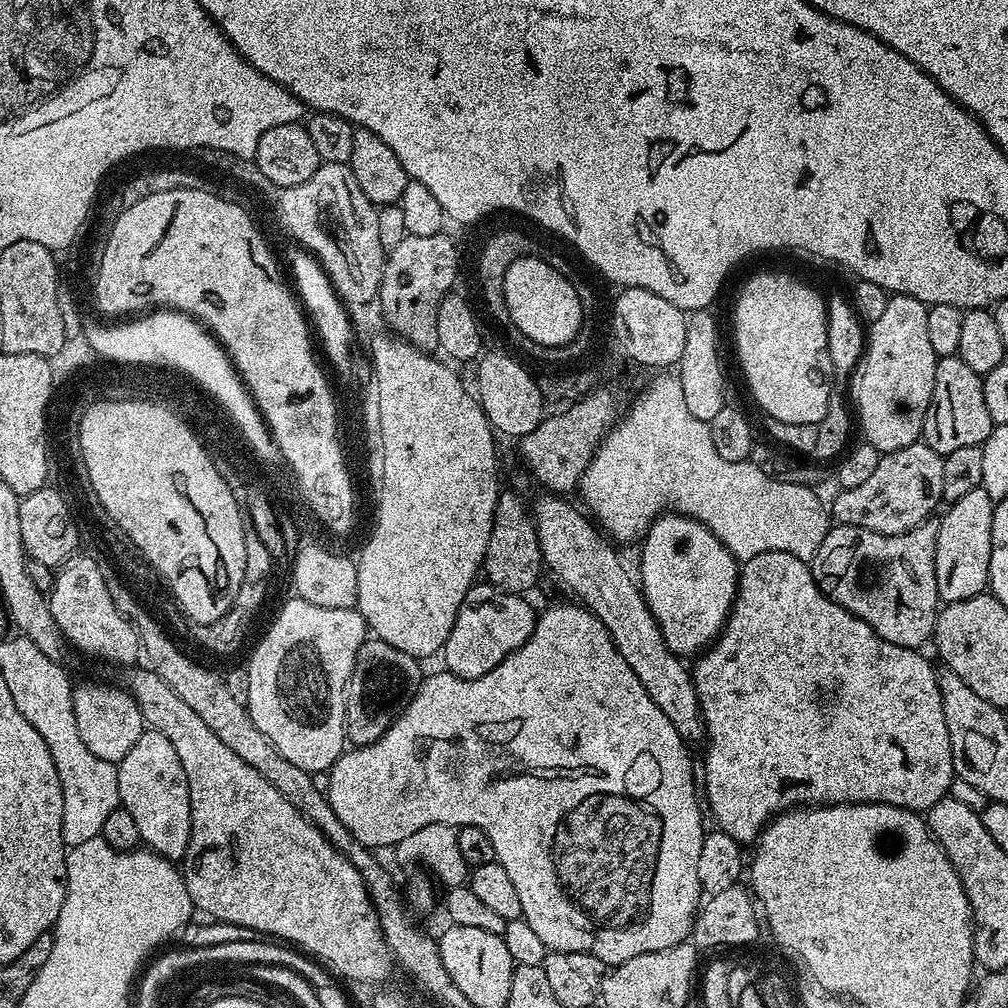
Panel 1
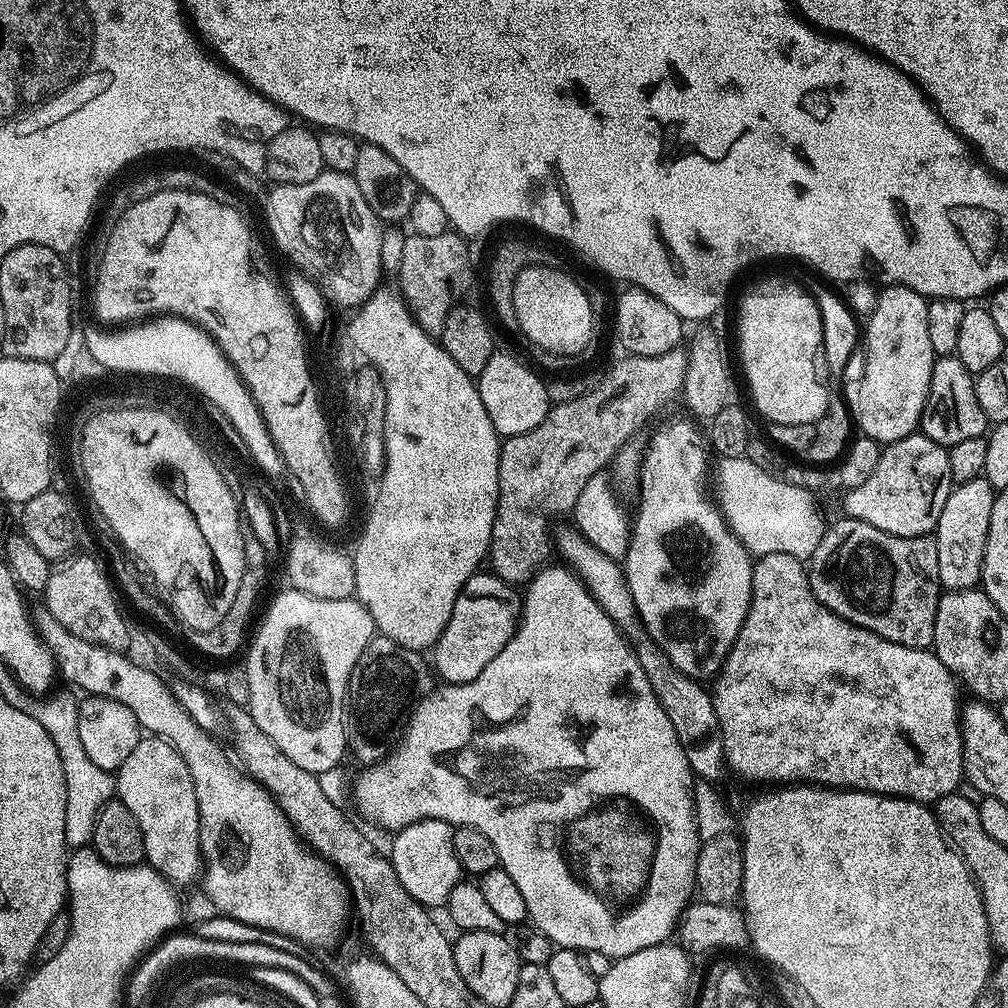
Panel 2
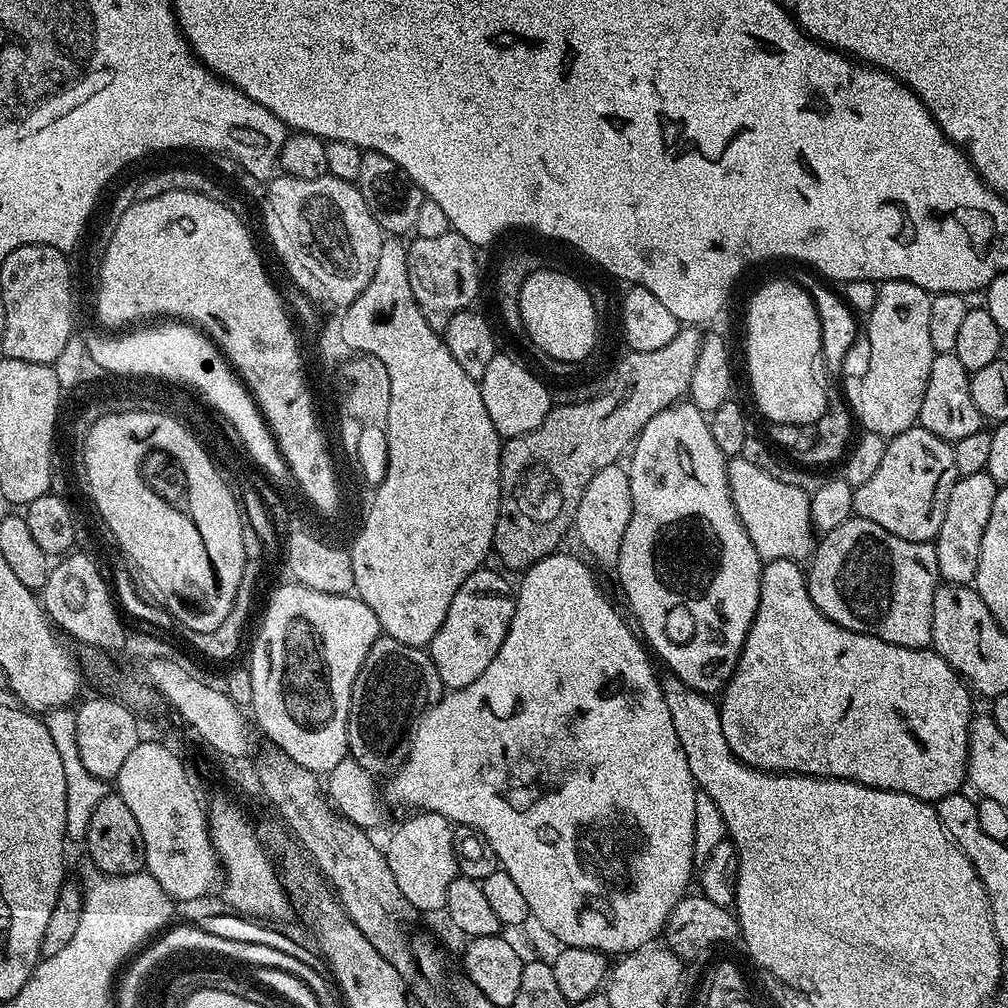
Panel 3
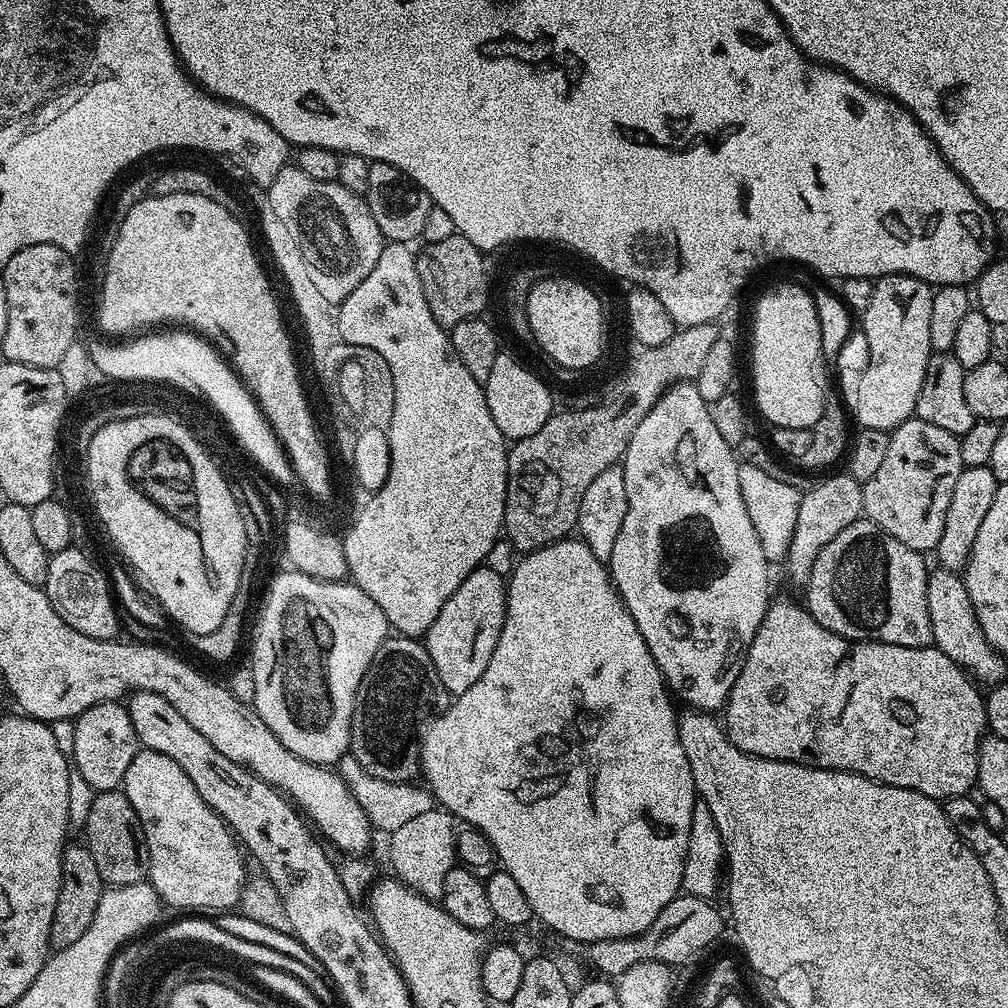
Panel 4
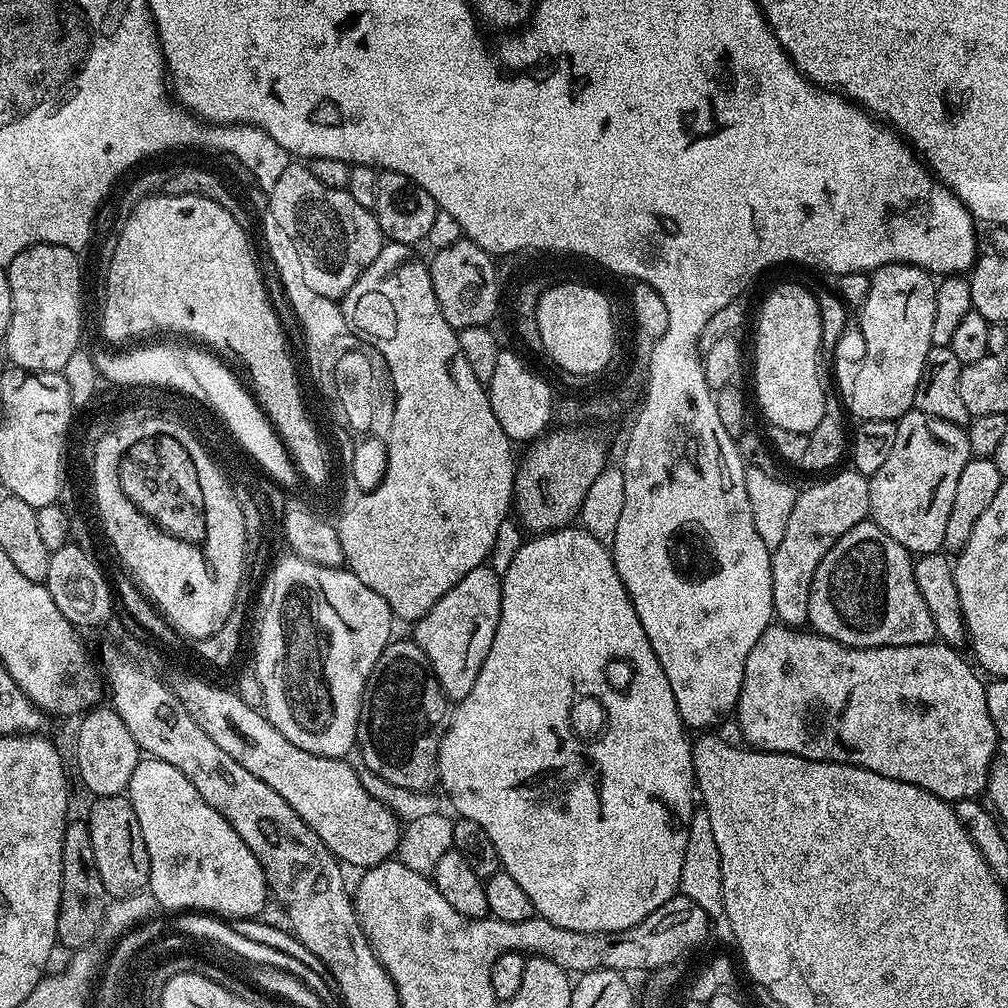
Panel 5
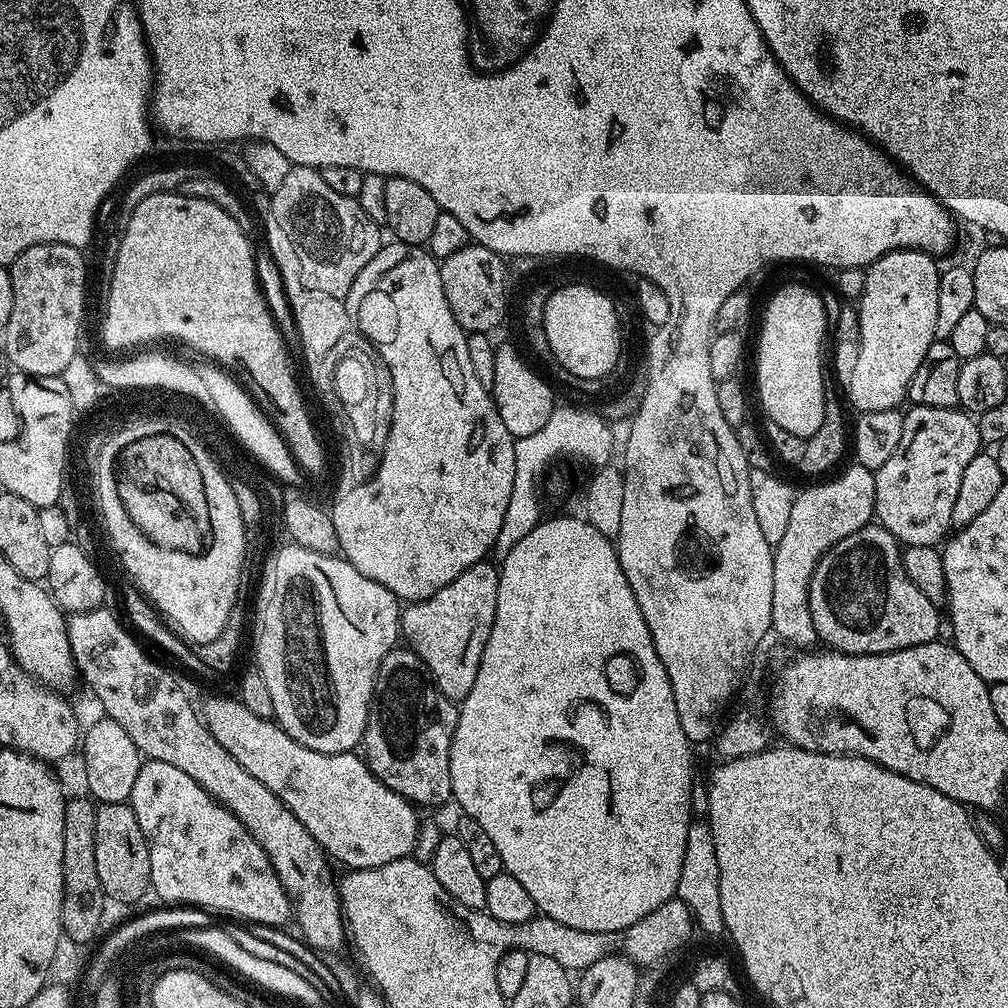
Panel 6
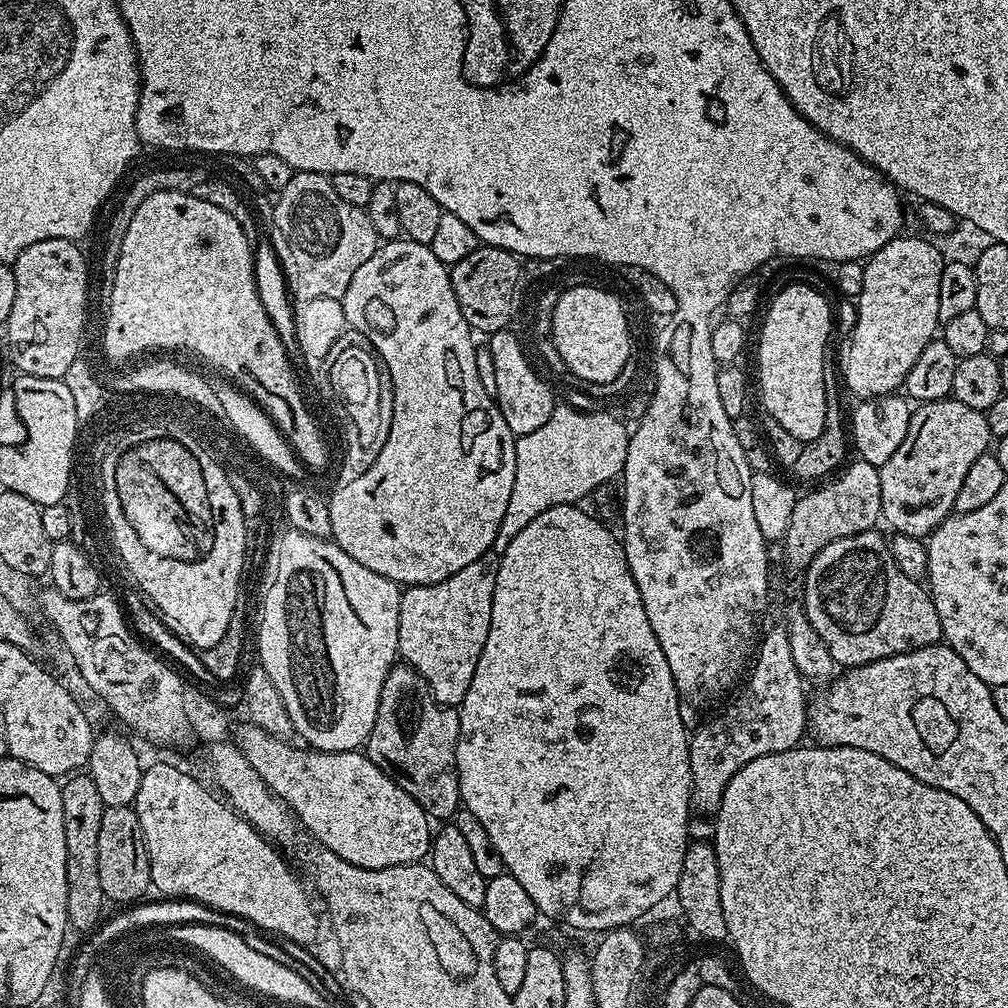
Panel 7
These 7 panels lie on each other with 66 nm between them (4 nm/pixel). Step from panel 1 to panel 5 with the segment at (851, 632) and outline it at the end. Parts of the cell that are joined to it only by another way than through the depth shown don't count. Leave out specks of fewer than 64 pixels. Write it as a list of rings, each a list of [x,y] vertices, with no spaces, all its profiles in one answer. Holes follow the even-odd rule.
[[[773,622],[764,631],[762,638],[754,642],[754,650],[750,650],[750,658],[746,658],[746,666],[742,674],[742,690],[736,703],[734,720],[740,723],[740,732],[744,735],[743,743],[762,752],[794,754],[831,764],[853,764],[859,768],[874,770],[874,774],[882,774],[882,778],[918,786],[949,802],[975,800],[987,789],[988,775],[992,773],[993,763],[998,756],[996,753],[998,737],[994,730],[994,722],[990,722],[990,713],[986,711],[985,681],[983,679],[980,681],[976,677],[977,669],[971,663],[968,665],[956,652],[959,651],[953,645],[943,642],[915,644],[914,646],[851,648],[842,642],[831,640],[829,636],[821,636],[815,630],[801,630]]]

